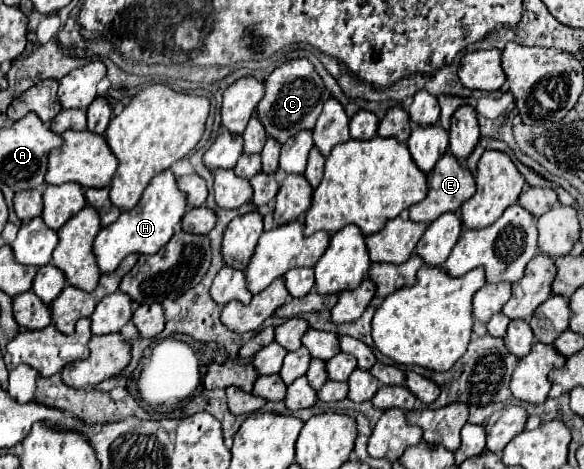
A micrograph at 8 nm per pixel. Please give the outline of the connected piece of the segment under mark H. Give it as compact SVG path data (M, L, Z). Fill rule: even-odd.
M165 171L145 187L139 203L129 209L121 211L119 219L111 223L109 227L103 227L99 235L93 241L93 255L97 259L97 267L101 273L111 273L117 269L117 265L131 253L143 253L143 255L153 255L161 245L165 245L171 237L175 227L179 225L181 217L185 215L185 197L177 193L177 181L171 171Z

